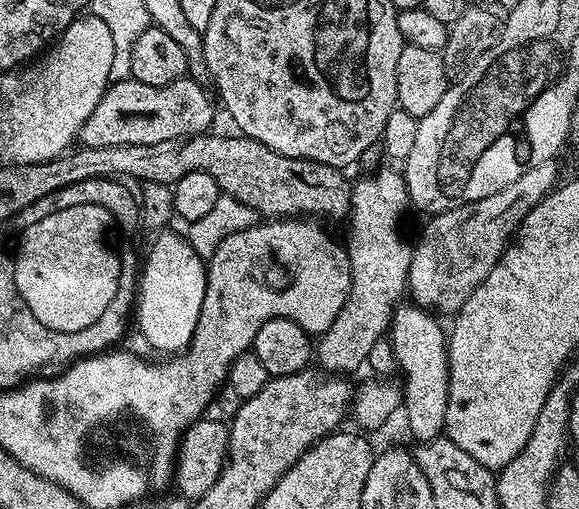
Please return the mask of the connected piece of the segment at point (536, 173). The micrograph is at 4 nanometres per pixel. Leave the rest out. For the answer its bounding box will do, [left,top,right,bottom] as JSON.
[407,158,561,316]

